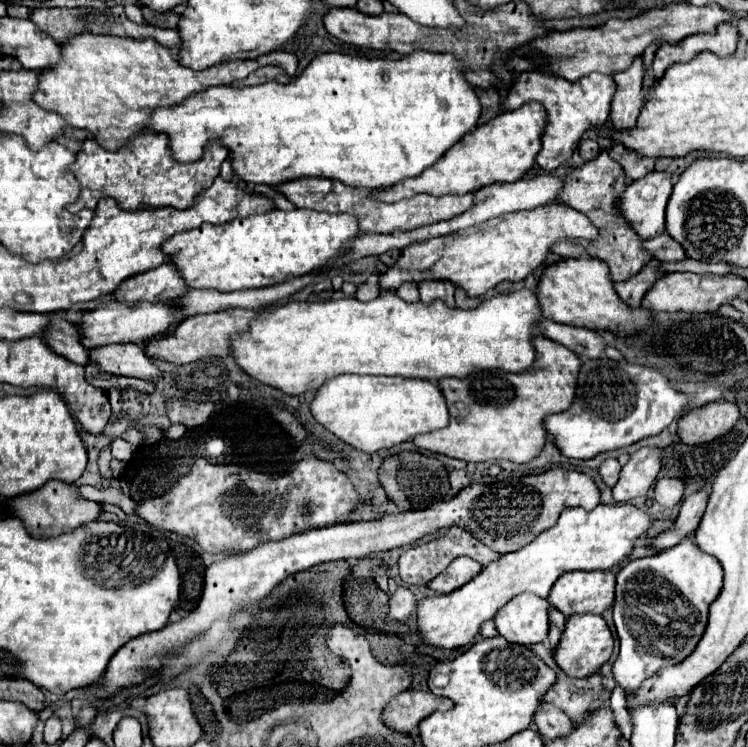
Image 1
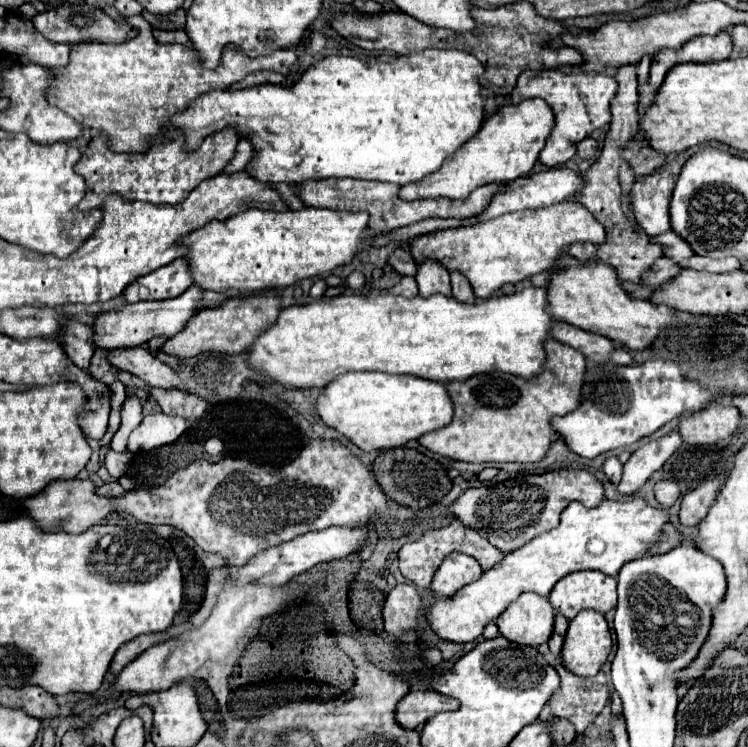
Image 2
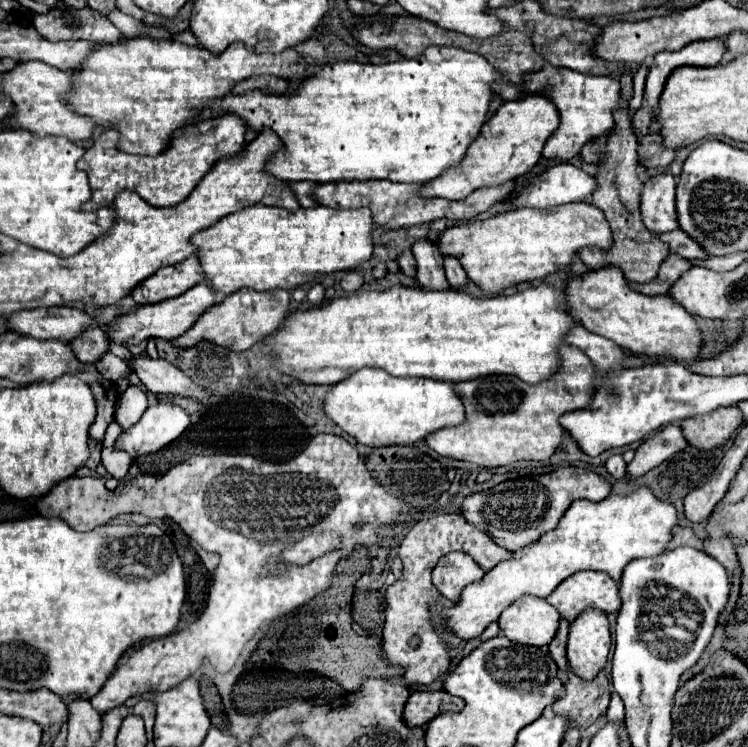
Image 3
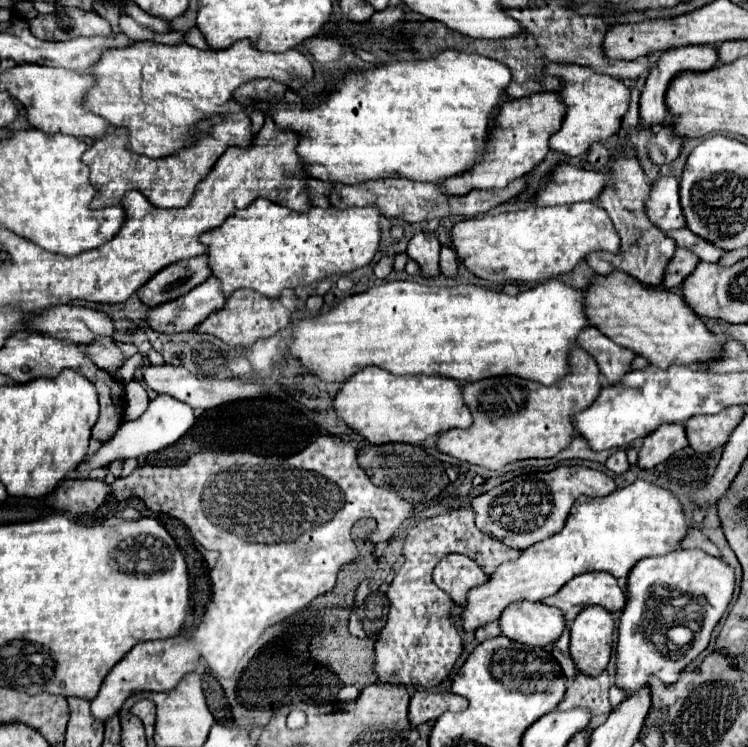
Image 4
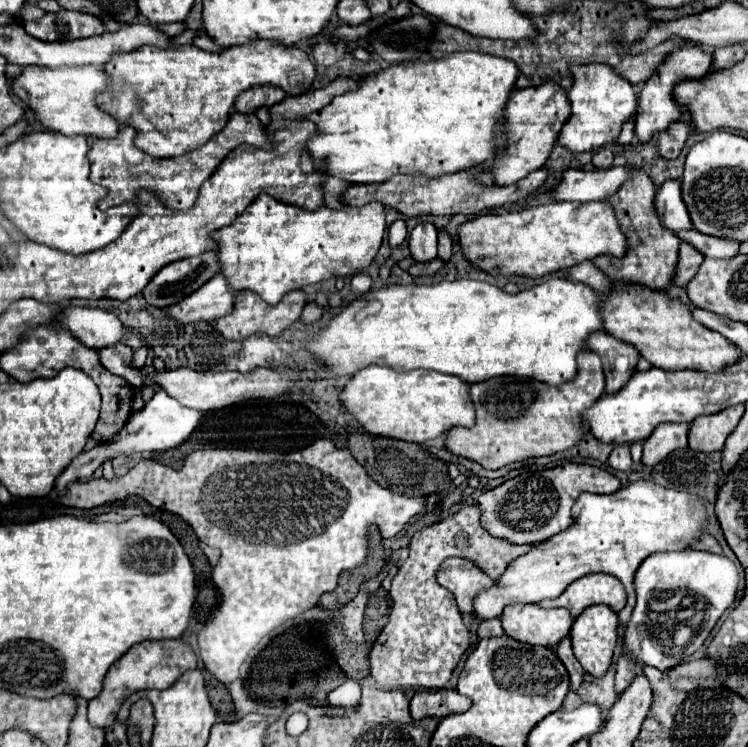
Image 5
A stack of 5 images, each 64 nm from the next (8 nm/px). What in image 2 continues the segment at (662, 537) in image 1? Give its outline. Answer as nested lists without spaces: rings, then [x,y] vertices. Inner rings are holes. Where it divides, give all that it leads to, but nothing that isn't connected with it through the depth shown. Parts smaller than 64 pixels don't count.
[[[724,474],[716,476],[710,482],[704,482],[704,486],[698,486],[696,490],[688,492],[682,498],[682,508],[680,508],[680,524],[682,526],[696,526],[700,524],[700,520],[706,516],[712,500],[716,498],[716,492],[720,488],[720,484],[724,482]]]

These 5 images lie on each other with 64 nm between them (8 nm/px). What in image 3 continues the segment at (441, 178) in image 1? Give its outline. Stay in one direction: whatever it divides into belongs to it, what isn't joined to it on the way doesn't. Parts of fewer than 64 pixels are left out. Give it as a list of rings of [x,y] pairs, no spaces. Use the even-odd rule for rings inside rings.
[[[532,94],[514,102],[504,102],[496,110],[496,114],[484,124],[480,136],[476,138],[476,142],[470,144],[460,164],[456,168],[450,168],[448,172],[442,172],[434,180],[422,184],[418,190],[420,196],[464,200],[464,196],[468,196],[480,186],[504,184],[526,176],[542,158],[542,148],[558,124],[560,124],[558,110],[546,96]]]

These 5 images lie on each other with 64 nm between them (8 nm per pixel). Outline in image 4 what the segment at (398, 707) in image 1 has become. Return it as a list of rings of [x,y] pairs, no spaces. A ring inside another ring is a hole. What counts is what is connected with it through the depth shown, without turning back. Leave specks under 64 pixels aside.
[[[418,690],[408,706],[408,720],[412,726],[432,722],[444,712],[462,712],[468,708],[468,700],[452,692],[428,692]]]

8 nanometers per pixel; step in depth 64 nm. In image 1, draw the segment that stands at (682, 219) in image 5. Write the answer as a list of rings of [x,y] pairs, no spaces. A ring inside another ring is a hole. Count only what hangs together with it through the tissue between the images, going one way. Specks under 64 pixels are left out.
[[[648,172],[644,178],[630,182],[620,194],[620,214],[628,226],[642,238],[652,238],[664,232],[666,204],[672,194],[670,172]]]

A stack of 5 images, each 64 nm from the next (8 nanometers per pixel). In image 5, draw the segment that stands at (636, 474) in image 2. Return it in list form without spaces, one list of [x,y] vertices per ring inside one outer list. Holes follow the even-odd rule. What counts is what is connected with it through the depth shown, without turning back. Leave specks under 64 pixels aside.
[[[660,424],[644,442],[642,464],[656,466],[670,452],[688,446],[688,424]]]

